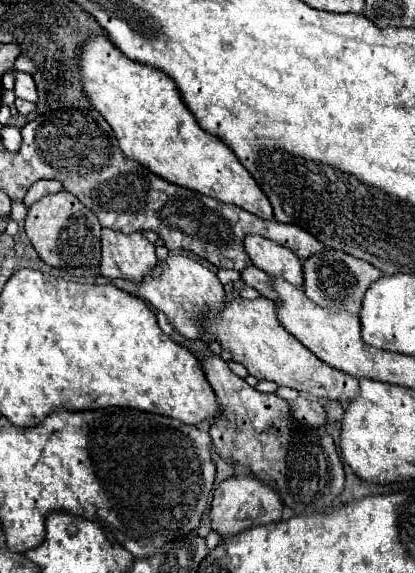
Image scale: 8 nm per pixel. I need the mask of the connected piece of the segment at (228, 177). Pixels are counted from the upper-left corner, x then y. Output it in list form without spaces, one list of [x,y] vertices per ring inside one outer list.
[[[92,36],[82,44],[80,70],[82,90],[112,126],[124,156],[176,186],[196,190],[226,204],[236,204],[264,220],[274,218],[272,206],[256,180],[220,138],[198,126],[170,76],[152,66],[132,62],[104,36]]]

